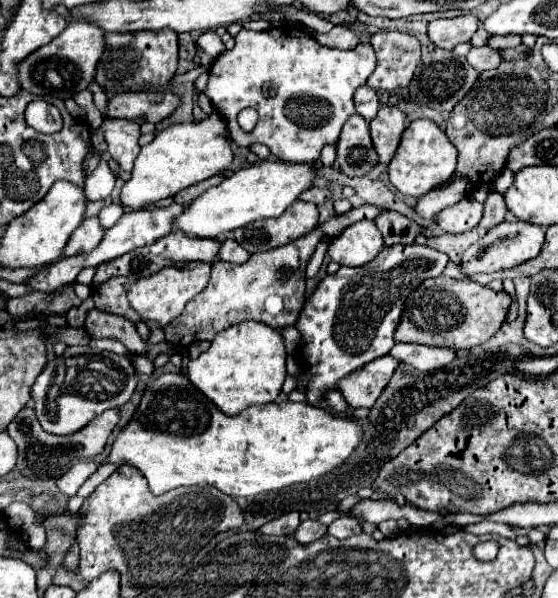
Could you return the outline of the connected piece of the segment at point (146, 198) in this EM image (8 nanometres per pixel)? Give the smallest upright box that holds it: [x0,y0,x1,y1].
[121,113,233,211]

